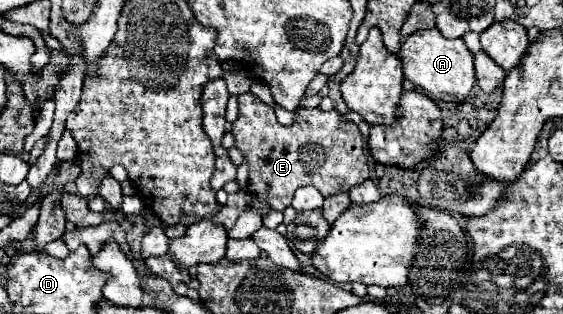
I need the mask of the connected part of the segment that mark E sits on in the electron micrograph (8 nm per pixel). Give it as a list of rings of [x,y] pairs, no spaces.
[[[252,92],[240,94],[238,104],[240,104],[240,114],[238,114],[236,122],[232,124],[232,134],[236,138],[236,146],[242,150],[244,158],[250,166],[250,186],[252,186],[252,190],[256,190],[256,194],[258,192],[264,194],[264,198],[268,198],[268,202],[274,210],[288,208],[294,192],[302,186],[314,186],[326,198],[326,196],[332,196],[336,192],[344,192],[344,190],[348,190],[356,184],[364,182],[366,178],[370,178],[370,166],[368,166],[368,158],[366,158],[366,152],[364,152],[362,134],[360,134],[358,126],[354,122],[346,122],[340,112],[336,112],[336,110],[324,112],[320,108],[302,108],[300,106],[296,110],[294,124],[292,126],[282,126],[276,120],[274,108],[264,104]]]

